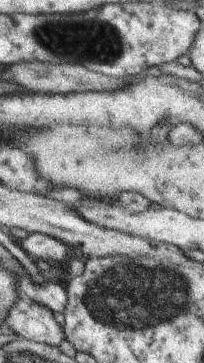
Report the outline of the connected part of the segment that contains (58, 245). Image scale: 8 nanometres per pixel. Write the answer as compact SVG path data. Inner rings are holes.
M28 233L24 239L16 242L33 260L42 258L46 261L49 259L57 265L64 265L68 256L66 244L62 244L62 242L58 242L58 240L45 234Z

